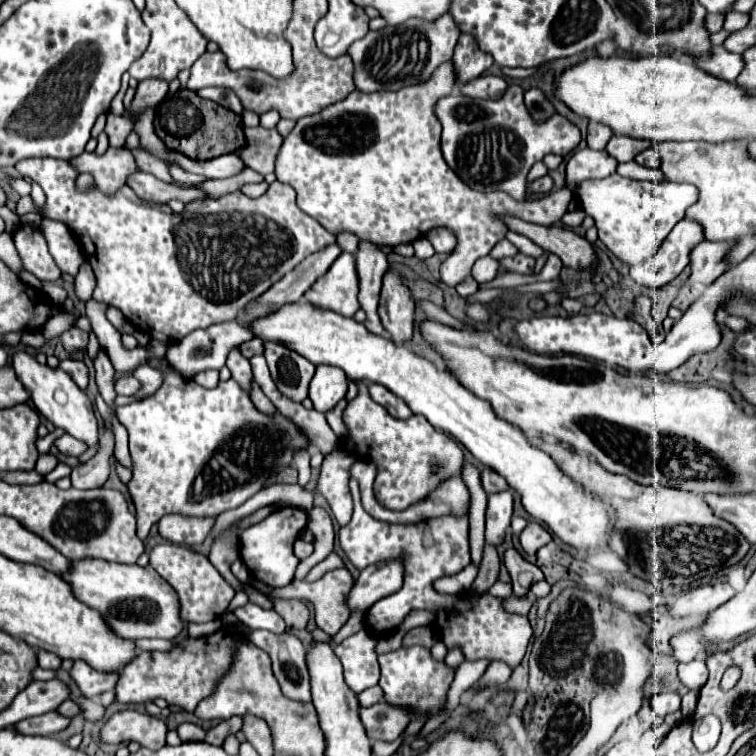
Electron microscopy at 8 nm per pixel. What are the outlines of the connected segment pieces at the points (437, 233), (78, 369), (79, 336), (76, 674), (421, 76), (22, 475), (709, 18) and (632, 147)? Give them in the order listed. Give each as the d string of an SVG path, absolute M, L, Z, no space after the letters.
M431 229L425 237L431 241L431 245L433 245L433 249L437 253L451 253L451 249L457 243L455 235L451 231L447 231L447 229Z
M65 359L65 361L59 363L59 367L71 375L71 379L77 383L79 389L85 389L87 387L89 369L87 369L87 365L81 359Z
M69 329L69 331L65 331L59 339L61 339L61 343L65 345L65 349L69 351L69 353L75 353L75 351L83 351L85 347L87 347L87 333L85 331L79 331L79 329Z
M77 661L71 669L71 677L85 697L97 697L103 691L111 691L115 687L119 673L97 673L97 669L91 669L91 665L85 661Z
M449 13L439 17L439 21L411 19L397 27L387 25L379 31L369 31L347 51L355 65L355 87L361 91L399 91L401 87L427 81L439 63L451 59L459 35L459 27Z
M19 471L19 473L3 473L1 475L7 483L41 483L45 477L37 471Z
M708 13L705 17L705 26L707 30L713 34L720 31L724 24L724 16L721 14Z
M613 135L605 149L619 163L625 163L625 161L633 161L635 155L639 155L647 147L651 147L651 143L647 139L631 139L631 137L625 137L625 135Z

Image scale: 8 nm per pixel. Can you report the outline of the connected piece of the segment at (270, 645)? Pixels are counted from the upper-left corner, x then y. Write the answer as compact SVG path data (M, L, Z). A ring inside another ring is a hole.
M251 631L247 633L247 639L271 657L273 673L289 699L311 701L305 647L293 633L275 635L267 631Z

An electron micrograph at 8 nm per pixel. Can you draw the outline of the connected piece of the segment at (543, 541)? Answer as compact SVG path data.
M531 521L523 529L523 533L521 533L521 545L523 545L523 549L525 549L527 555L535 555L537 549L543 547L543 545L547 545L551 539L553 539L551 533L541 523L537 523L537 521Z

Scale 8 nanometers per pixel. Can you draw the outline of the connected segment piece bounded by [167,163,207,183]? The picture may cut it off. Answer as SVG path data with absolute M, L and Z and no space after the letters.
M167 163L167 167L169 167L171 177L173 177L175 181L179 181L179 183L199 183L199 181L207 181L207 177L199 177L199 175L187 173L185 169L179 169L179 165L169 165L169 163Z

